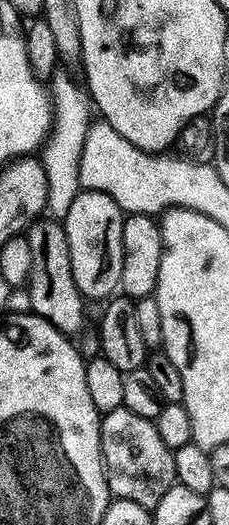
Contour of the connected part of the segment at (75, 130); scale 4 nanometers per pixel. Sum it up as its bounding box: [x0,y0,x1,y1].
[40,64,93,214]

